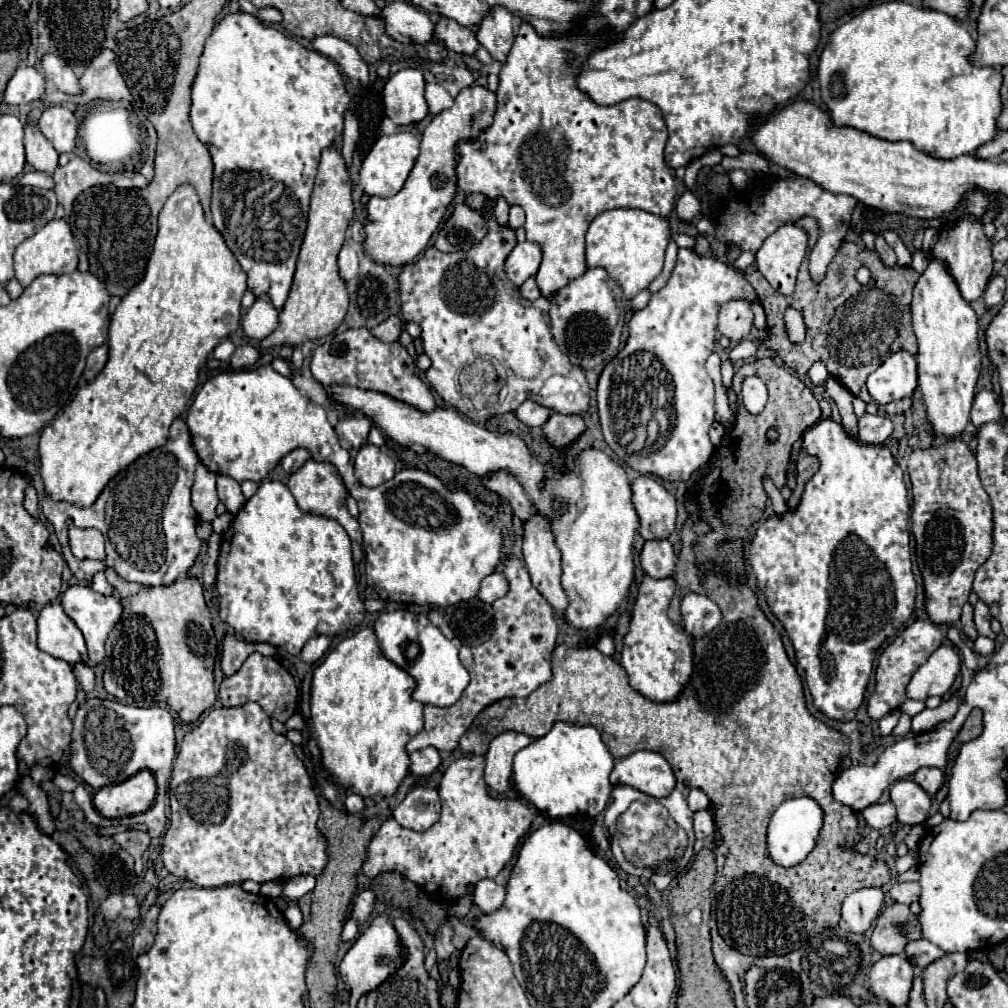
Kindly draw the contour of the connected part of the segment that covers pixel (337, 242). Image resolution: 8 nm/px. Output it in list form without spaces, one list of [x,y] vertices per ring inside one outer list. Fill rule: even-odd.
[[[325,149],[319,161],[317,179],[311,195],[311,209],[307,219],[305,237],[301,243],[297,269],[293,277],[293,285],[289,297],[281,309],[279,327],[267,335],[259,345],[261,349],[281,347],[281,345],[301,345],[305,341],[321,339],[333,333],[347,313],[347,287],[337,271],[337,255],[345,241],[345,231],[353,219],[353,199],[351,199],[351,183],[349,173],[345,169],[343,157],[335,149]]]

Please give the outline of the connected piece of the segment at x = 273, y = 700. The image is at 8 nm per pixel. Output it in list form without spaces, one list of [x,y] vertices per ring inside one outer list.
[[[251,653],[235,675],[223,679],[223,683],[219,687],[219,699],[221,699],[223,707],[237,707],[247,701],[255,701],[265,709],[265,713],[269,717],[275,717],[281,723],[285,723],[295,713],[297,687],[295,687],[295,681],[293,681],[293,675],[289,673],[289,669],[283,667],[275,657]]]

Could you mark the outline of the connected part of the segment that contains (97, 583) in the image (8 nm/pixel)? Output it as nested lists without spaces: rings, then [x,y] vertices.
[[[97,573],[97,575],[93,577],[93,581],[91,581],[91,589],[97,591],[97,593],[101,593],[101,595],[113,595],[113,591],[115,591],[115,589],[109,585],[109,581],[105,579],[103,573]]]

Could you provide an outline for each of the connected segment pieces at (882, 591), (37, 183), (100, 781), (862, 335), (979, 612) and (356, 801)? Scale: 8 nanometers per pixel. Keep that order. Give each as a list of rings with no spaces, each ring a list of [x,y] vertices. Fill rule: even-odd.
[[[821,419],[819,423],[815,423],[813,427],[809,427],[803,435],[803,453],[813,455],[819,459],[819,469],[817,473],[807,481],[801,501],[793,511],[787,511],[783,515],[771,515],[769,519],[765,519],[759,529],[755,531],[755,537],[751,541],[749,547],[749,563],[751,569],[757,577],[757,587],[763,591],[765,601],[769,605],[769,609],[773,611],[773,615],[781,621],[781,625],[785,627],[793,649],[795,649],[795,657],[799,667],[805,669],[805,681],[807,687],[813,695],[813,705],[823,711],[827,717],[831,719],[843,719],[849,721],[855,717],[855,711],[859,709],[859,705],[863,703],[863,695],[865,695],[865,687],[873,669],[873,657],[875,651],[881,647],[881,643],[895,635],[899,627],[905,625],[905,621],[911,617],[913,613],[913,605],[915,605],[915,593],[917,593],[917,583],[915,583],[915,575],[911,571],[911,557],[909,557],[909,499],[907,499],[907,487],[903,481],[903,471],[897,465],[893,453],[885,447],[885,445],[867,445],[867,443],[859,443],[857,439],[849,437],[845,433],[845,429],[835,423],[833,419]]]
[[[39,171],[25,173],[23,177],[19,177],[19,183],[21,183],[21,185],[31,185],[31,187],[55,189],[55,181],[53,181],[53,177],[47,177],[45,173],[39,173]]]
[[[87,699],[75,719],[73,719],[73,745],[71,745],[71,769],[79,779],[89,785],[93,791],[111,783],[121,783],[135,775],[137,771],[149,769],[157,781],[157,797],[148,811],[123,819],[107,819],[95,811],[92,797],[86,786],[79,783],[73,791],[74,799],[85,815],[85,819],[95,827],[109,825],[147,825],[151,837],[159,837],[166,826],[167,788],[175,761],[175,727],[173,717],[167,709],[161,707],[133,707],[121,705],[109,699]]]
[[[841,241],[839,251],[833,257],[821,283],[813,283],[807,277],[807,267],[803,261],[795,291],[789,297],[773,291],[773,287],[765,283],[765,277],[759,271],[747,275],[747,281],[755,289],[759,303],[763,305],[767,315],[767,337],[765,341],[761,341],[761,345],[775,351],[775,355],[779,355],[789,369],[797,371],[797,345],[789,343],[783,325],[785,307],[781,303],[789,303],[803,313],[807,335],[813,335],[813,341],[819,339],[815,335],[825,335],[823,365],[827,367],[829,375],[833,375],[841,385],[845,385],[855,397],[863,399],[865,403],[871,401],[871,395],[865,387],[869,373],[873,373],[889,355],[897,353],[899,349],[909,351],[911,355],[917,353],[917,337],[911,327],[911,293],[917,279],[919,273],[913,267],[887,267],[883,265],[875,249],[859,247],[851,241]],[[863,265],[871,271],[869,285],[861,285],[855,279],[855,271]]]
[[[979,601],[979,603],[975,605],[973,621],[975,621],[975,627],[977,627],[977,633],[979,633],[979,635],[985,635],[985,637],[995,639],[995,633],[993,633],[993,631],[991,631],[991,627],[989,627],[991,613],[989,613],[989,607],[987,607],[983,601]]]
[[[345,793],[345,807],[347,807],[349,813],[357,815],[357,813],[361,813],[365,809],[365,801],[355,793]]]

